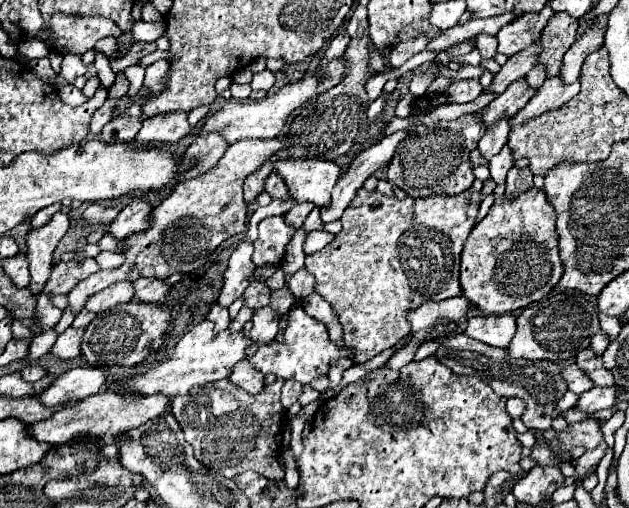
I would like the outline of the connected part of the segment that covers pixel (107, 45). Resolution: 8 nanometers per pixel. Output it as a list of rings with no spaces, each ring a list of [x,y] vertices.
[[[105,37],[95,45],[94,49],[96,51],[101,51],[107,57],[112,57],[117,52],[116,39],[113,37]]]

